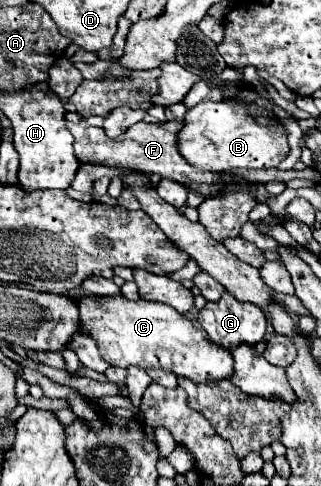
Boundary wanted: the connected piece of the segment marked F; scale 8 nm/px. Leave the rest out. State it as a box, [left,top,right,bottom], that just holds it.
[67,119,229,197]

